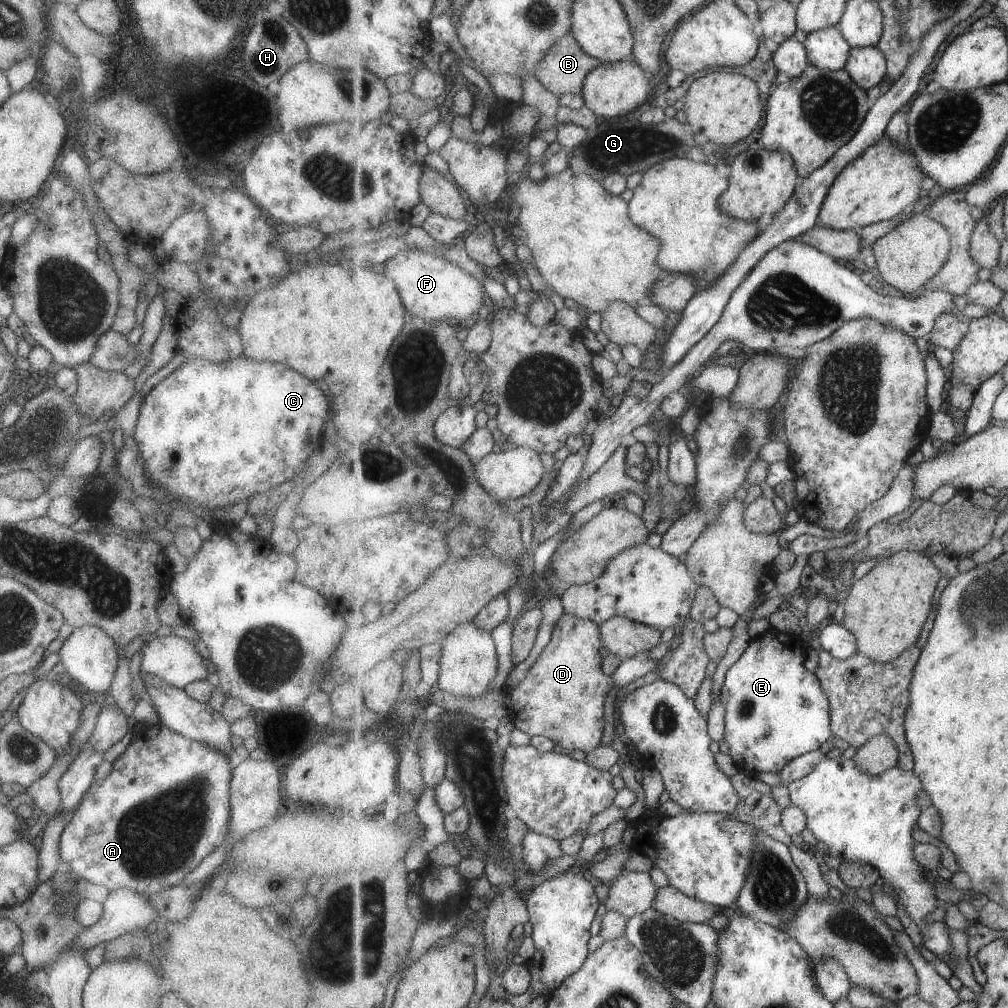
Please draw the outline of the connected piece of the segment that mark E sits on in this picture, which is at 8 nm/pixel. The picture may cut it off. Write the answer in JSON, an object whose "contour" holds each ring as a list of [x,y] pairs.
{"contour":[[[770,622],[770,628],[752,639],[750,648],[728,671],[722,688],[722,698],[727,708],[725,739],[731,744],[731,755],[737,760],[738,766],[751,778],[758,779],[760,772],[779,774],[792,760],[821,750],[828,740],[835,737],[831,699],[817,674],[806,668],[804,661],[808,653],[802,636],[782,632]]]}

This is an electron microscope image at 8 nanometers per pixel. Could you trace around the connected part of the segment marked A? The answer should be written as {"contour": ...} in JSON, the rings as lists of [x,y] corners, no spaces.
{"contour":[[[164,723],[159,725],[144,726],[138,732],[133,732],[131,742],[125,752],[113,762],[110,774],[92,785],[88,790],[85,800],[76,810],[72,820],[65,826],[59,842],[59,855],[64,866],[78,879],[105,886],[109,891],[121,888],[129,888],[139,893],[149,895],[150,893],[162,892],[163,890],[182,885],[183,880],[201,862],[214,852],[215,848],[221,847],[227,837],[228,825],[231,813],[230,804],[230,783],[233,775],[234,760],[229,760],[229,756],[212,745],[204,744],[189,738],[182,733],[168,728]]]}

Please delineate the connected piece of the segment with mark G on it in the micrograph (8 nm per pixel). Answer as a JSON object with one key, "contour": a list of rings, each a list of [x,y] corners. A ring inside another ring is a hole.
{"contour":[[[618,117],[611,119],[600,119],[598,126],[594,129],[590,129],[587,132],[586,140],[573,148],[570,152],[570,166],[577,172],[585,175],[593,176],[599,181],[604,182],[610,175],[620,173],[624,176],[632,176],[636,172],[645,173],[650,170],[655,164],[661,163],[662,161],[674,158],[684,157],[690,150],[694,150],[694,146],[701,145],[701,137],[697,134],[692,135],[688,132],[689,126],[684,122],[680,122],[675,117],[665,117],[661,123],[649,123],[644,124],[639,120],[632,120],[626,117]]]}

